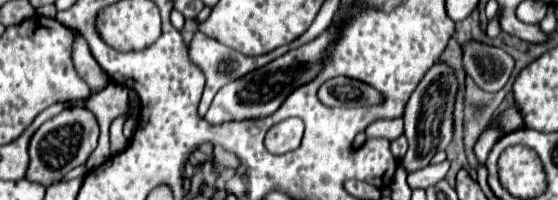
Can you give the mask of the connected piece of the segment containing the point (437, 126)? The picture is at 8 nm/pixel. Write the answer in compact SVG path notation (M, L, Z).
M436 62L428 74L422 78L418 88L412 92L406 108L404 108L404 134L408 138L408 152L402 158L404 166L408 168L408 162L416 162L418 168L424 168L430 164L436 150L445 150L452 140L452 110L454 110L454 96L456 96L458 84L454 72L446 66Z

